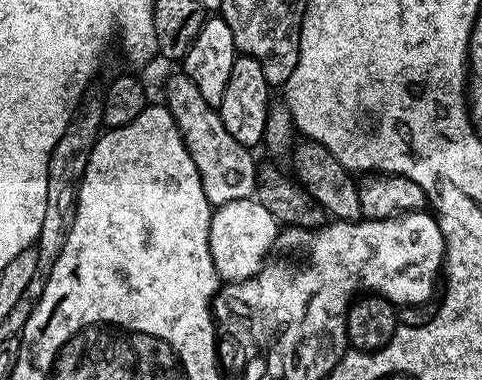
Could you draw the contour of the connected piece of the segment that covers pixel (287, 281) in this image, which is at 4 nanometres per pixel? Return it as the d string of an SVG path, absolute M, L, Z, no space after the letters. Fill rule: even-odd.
M430 212L405 213L398 217L386 217L384 221L337 221L324 223L314 229L296 229L287 227L276 238L273 252L263 262L259 274L250 277L248 281L236 281L227 283L221 289L221 301L223 306L218 306L217 313L223 316L223 325L228 330L235 330L236 306L249 309L252 305L259 305L263 313L259 317L271 317L271 325L275 325L275 345L277 339L283 335L281 331L281 319L285 315L305 315L305 305L315 305L317 309L321 305L329 305L329 309L350 309L353 298L360 292L359 284L363 284L367 291L374 291L382 295L396 306L426 305L432 300L435 293L435 280L440 280L445 269L447 248L445 239L441 235L439 222Z

